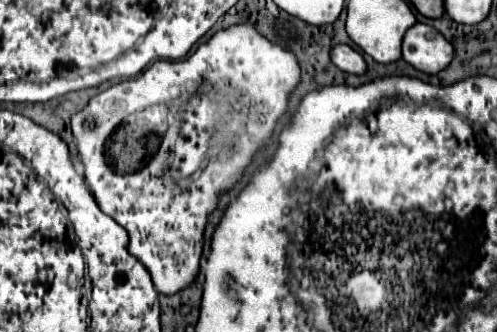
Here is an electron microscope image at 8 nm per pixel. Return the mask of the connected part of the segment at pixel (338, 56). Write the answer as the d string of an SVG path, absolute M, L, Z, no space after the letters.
M334 46L332 48L332 62L342 70L342 72L348 72L348 74L366 74L366 62L362 58L360 52L356 52L354 48L350 46Z

